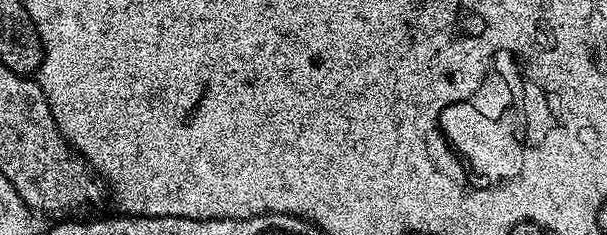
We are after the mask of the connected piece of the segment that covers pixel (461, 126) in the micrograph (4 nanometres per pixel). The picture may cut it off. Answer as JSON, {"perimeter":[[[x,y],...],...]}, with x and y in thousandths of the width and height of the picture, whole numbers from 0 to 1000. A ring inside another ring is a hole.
{"perimeter":[[[850,421],[834,455],[835,494],[809,502],[799,468],[787,477],[774,451],[750,443],[731,485],[733,549],[748,617],[768,668],[781,728],[801,740],[802,762],[820,753],[827,770],[842,766],[862,715],[862,638],[857,574],[867,545],[860,426]]]}

